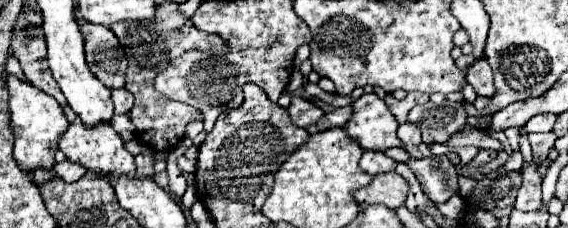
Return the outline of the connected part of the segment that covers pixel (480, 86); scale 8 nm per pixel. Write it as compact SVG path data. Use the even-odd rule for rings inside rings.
M478 59L478 61L474 61L474 65L468 67L466 81L474 87L476 95L480 95L480 97L492 97L492 93L496 91L492 69L490 69L488 61L484 61L484 59Z

